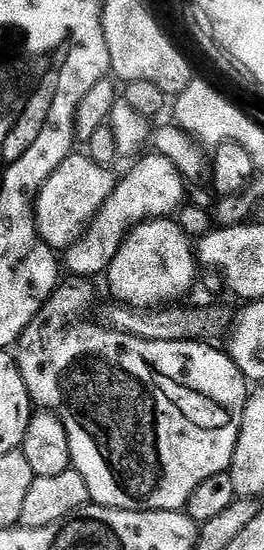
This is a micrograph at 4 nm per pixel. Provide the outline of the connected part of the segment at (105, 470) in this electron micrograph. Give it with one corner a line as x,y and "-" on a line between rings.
80,277
70,281
74,282
63,281
59,285
32,325
23,332
16,346
18,370
30,393
31,403
43,411
54,414
64,424
68,436
71,467
80,476
84,476
84,484
88,484
90,502
93,505
107,506
113,510
182,510
188,504
192,492
196,492
196,488
200,488
200,484
204,484
208,476
229,471
246,411
248,381
227,351
222,348
217,350
218,346
209,341
150,342
148,339
138,338
110,326
109,330
106,326
89,326
86,322
74,322
81,314
89,312
90,305
94,302
95,283

